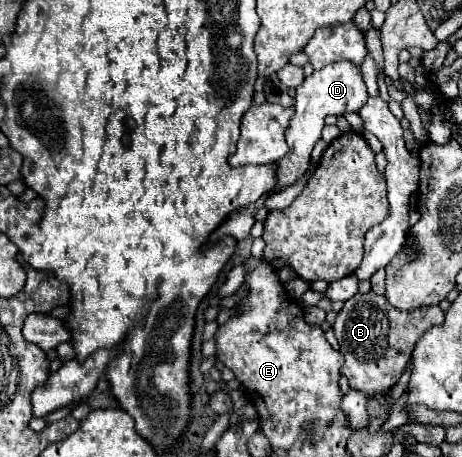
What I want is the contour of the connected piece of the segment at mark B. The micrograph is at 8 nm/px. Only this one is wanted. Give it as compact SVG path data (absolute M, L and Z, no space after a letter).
M375 292L355 294L343 304L333 324L341 352L345 356L341 374L347 376L349 386L353 390L359 390L367 396L383 394L405 372L405 366L411 358L411 350L419 340L419 336L427 332L431 326L443 324L443 320L445 312L439 306L423 306L411 312L411 310L397 310L387 302L383 294L381 296Z

